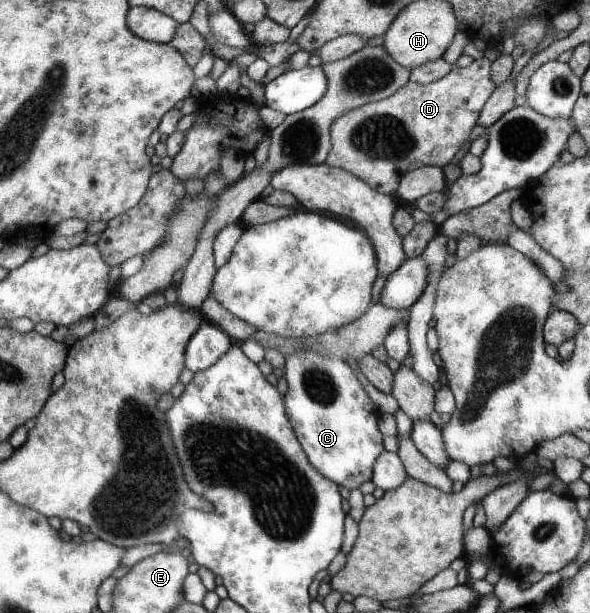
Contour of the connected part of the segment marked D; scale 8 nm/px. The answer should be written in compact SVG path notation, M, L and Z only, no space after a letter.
M483 56L474 59L467 67L454 66L449 74L426 85L410 80L390 97L346 112L332 124L332 150L329 151L325 163L352 172L369 186L377 189L377 192L386 195L395 194L395 191L399 190L400 180L412 170L427 165L441 168L447 166L453 160L453 156L461 150L461 146L467 142L473 126L478 124L479 114L484 104L488 102L495 90L489 77L491 64L492 62Z

